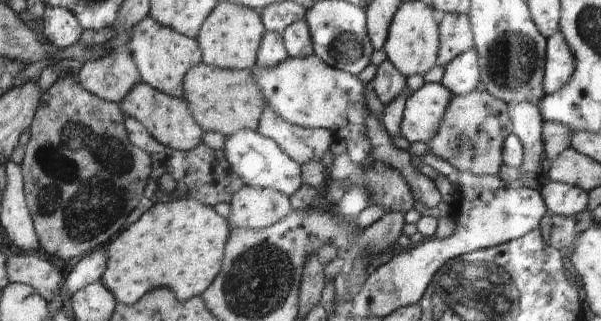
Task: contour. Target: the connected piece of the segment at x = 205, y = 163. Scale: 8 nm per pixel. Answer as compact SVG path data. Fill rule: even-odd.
M124 116L124 126L128 130L129 141L148 152L152 158L153 177L149 179L145 190L148 205L188 198L200 200L201 203L209 206L223 202L230 203L232 195L244 185L241 177L232 170L224 150L211 149L203 142L193 150L174 150L165 144L159 143L149 133L148 128L131 116ZM164 173L169 173L176 181L175 189L171 193L161 190L158 184L158 179Z

